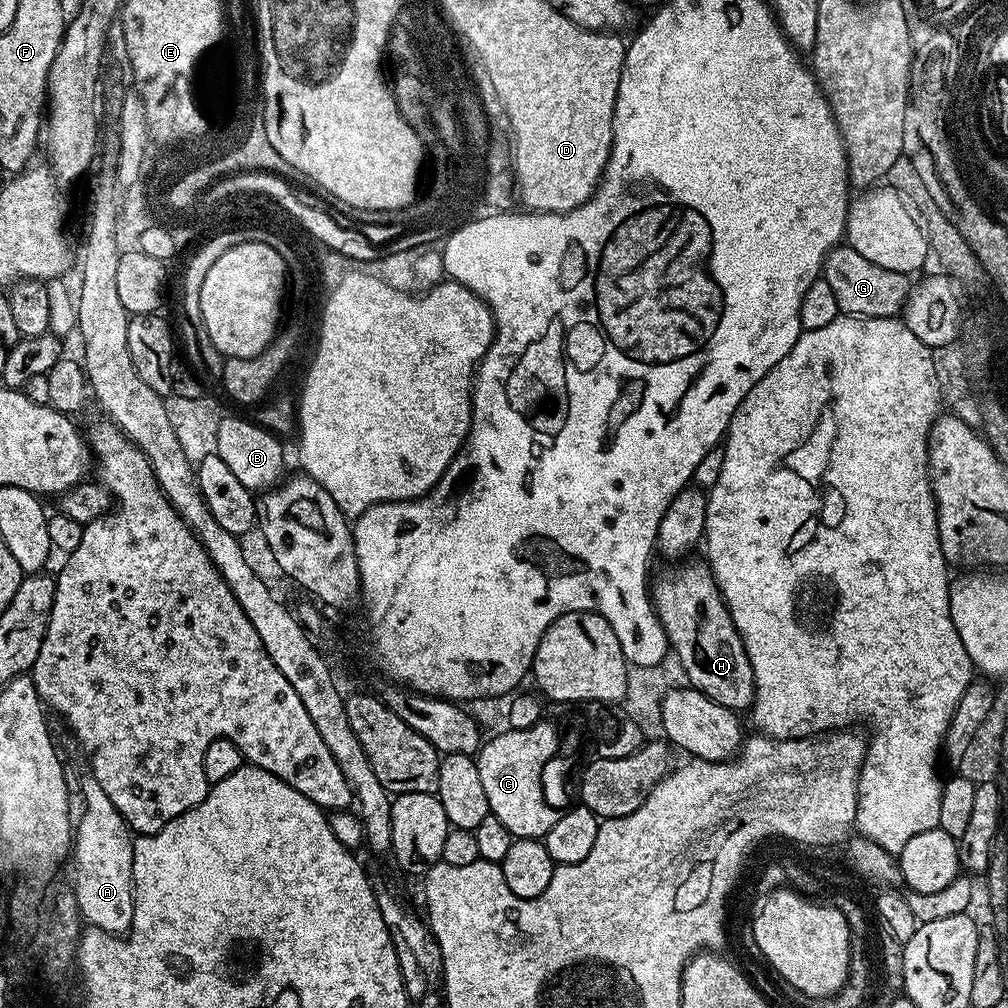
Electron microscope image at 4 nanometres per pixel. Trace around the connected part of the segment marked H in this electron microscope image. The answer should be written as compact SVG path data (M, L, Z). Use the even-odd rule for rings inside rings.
M676 562L673 568L668 568L660 577L653 579L650 584L650 595L652 598L652 606L656 610L656 617L662 622L662 626L668 635L668 642L673 653L676 653L681 659L682 666L685 667L685 672L688 675L688 684L691 687L697 688L702 694L706 694L714 702L718 702L722 706L733 710L751 709L752 700L756 697L756 683L754 682L754 670L750 666L750 658L744 649L742 638L738 634L738 630L732 621L732 615L728 613L728 607L724 604L724 599L720 597L720 587L716 585L716 580L712 577L712 569L708 567L707 563L700 562L700 564L684 564L688 562Z

